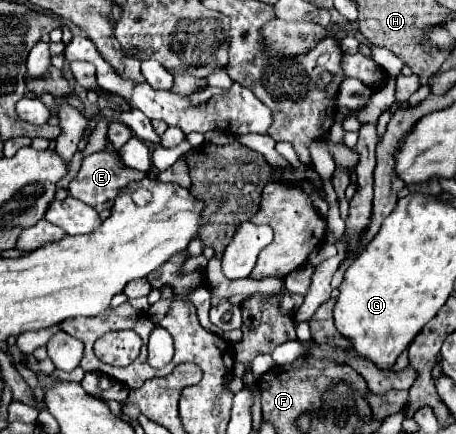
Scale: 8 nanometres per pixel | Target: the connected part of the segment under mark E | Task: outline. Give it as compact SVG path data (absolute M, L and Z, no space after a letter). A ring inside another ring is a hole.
M98 151L84 157L82 167L72 179L68 191L96 211L110 209L122 187L140 181L146 173L124 167L114 151Z

